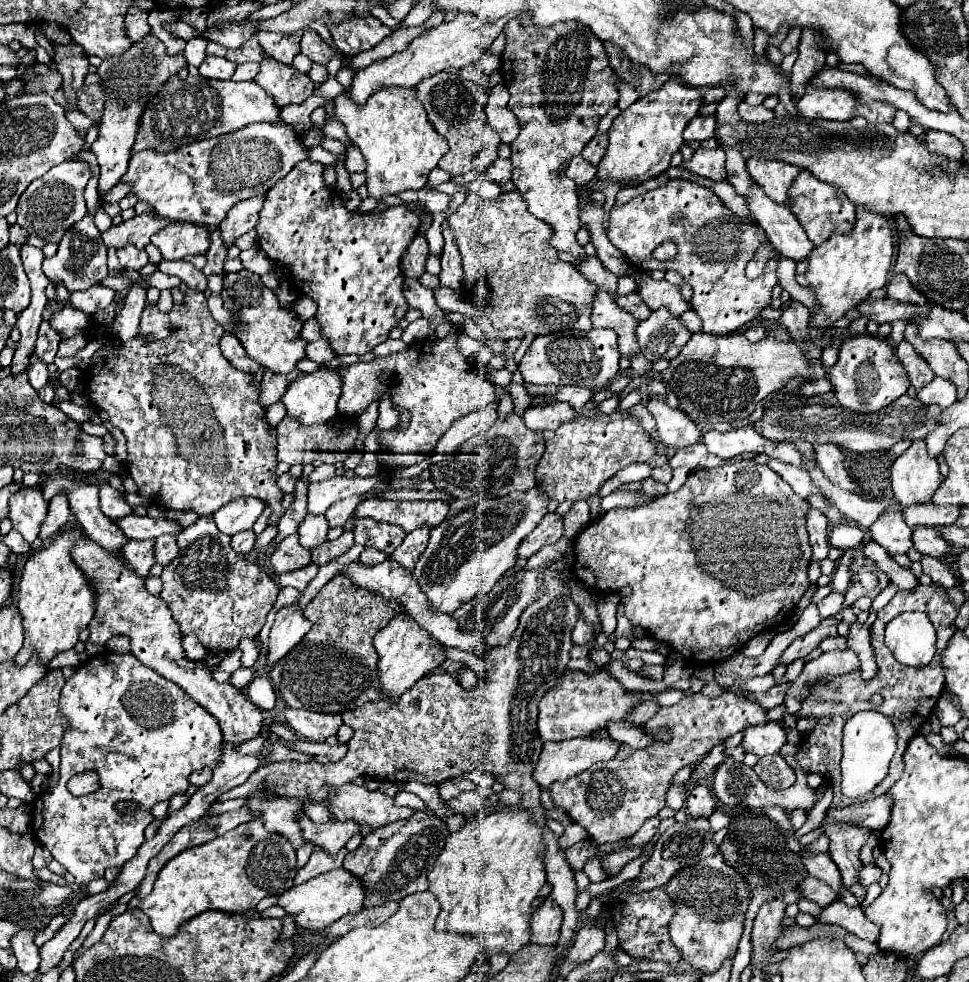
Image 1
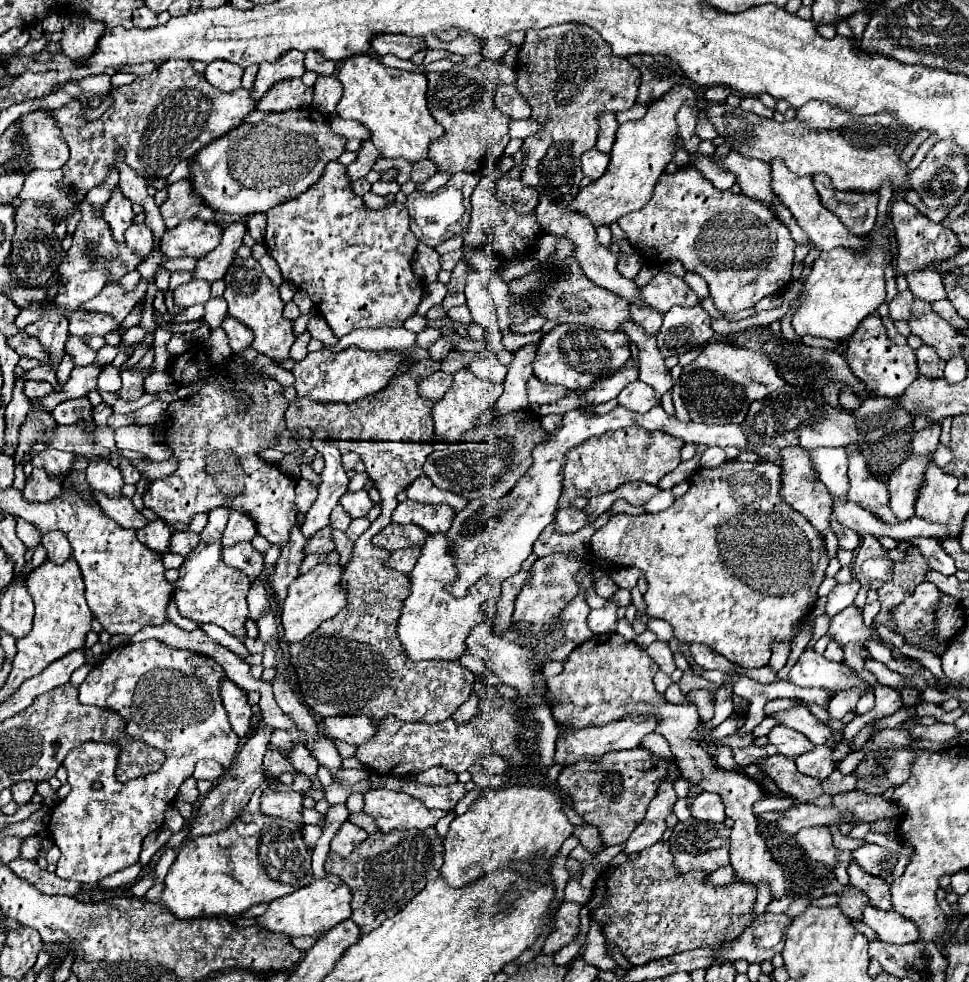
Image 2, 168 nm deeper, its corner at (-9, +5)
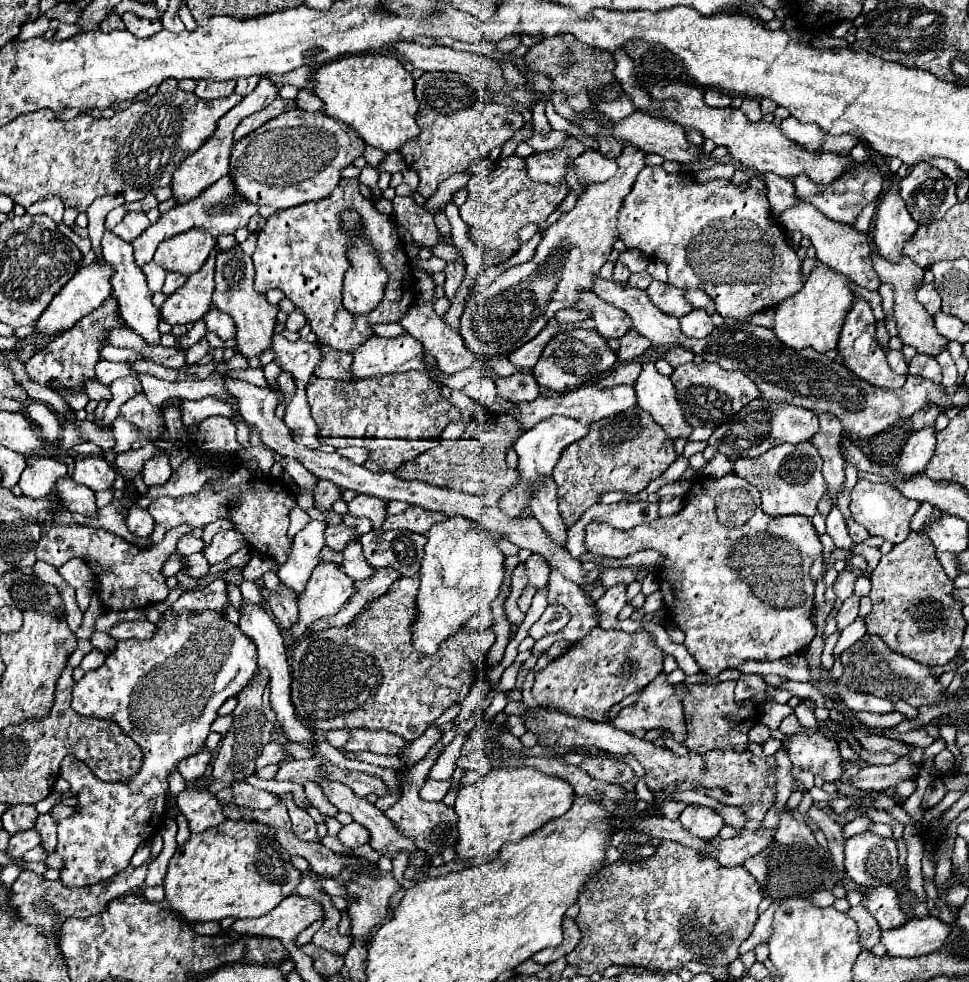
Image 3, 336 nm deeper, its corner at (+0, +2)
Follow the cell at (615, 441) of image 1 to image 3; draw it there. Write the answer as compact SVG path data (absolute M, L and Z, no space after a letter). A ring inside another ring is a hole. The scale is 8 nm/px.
M632 407L630 411L622 411L622 415L612 415L592 423L590 433L570 443L554 467L554 481L558 483L560 515L564 525L570 527L570 523L580 519L582 511L598 503L604 493L624 491L634 495L646 489L648 483L658 479L672 461L676 461L674 443L662 431L662 427L654 423L652 415L646 415L646 411L640 407ZM606 429L614 429L616 433L608 439Z

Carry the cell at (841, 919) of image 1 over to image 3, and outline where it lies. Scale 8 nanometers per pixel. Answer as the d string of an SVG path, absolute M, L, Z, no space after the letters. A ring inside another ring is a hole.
M936 917L910 919L898 929L882 931L882 943L892 957L920 957L940 949L952 929Z

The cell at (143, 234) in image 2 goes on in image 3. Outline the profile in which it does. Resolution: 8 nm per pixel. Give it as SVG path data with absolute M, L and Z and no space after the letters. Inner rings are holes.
M130 211L126 213L126 217L114 227L114 235L118 235L122 241L132 241L136 239L146 227L150 225L148 217L144 211Z

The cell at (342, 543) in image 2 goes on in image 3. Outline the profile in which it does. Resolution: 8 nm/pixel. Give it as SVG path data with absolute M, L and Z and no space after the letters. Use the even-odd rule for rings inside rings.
M352 541L344 551L344 563L342 571L352 579L370 579L374 575L374 567L366 563L366 557L362 553L360 541Z

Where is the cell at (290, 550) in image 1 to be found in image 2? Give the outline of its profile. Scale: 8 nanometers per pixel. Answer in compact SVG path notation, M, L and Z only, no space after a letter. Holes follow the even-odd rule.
M321 528L315 536L307 538L305 554L329 554L335 550L335 544L331 542L331 528Z

